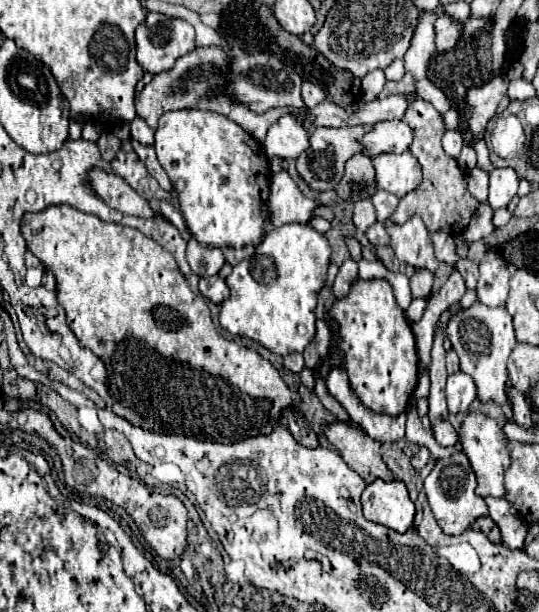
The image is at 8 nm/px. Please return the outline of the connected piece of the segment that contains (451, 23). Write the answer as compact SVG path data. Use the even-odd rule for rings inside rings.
M439 17L435 21L435 31L437 31L437 51L447 51L453 49L457 39L459 39L459 27L461 23L453 17Z

